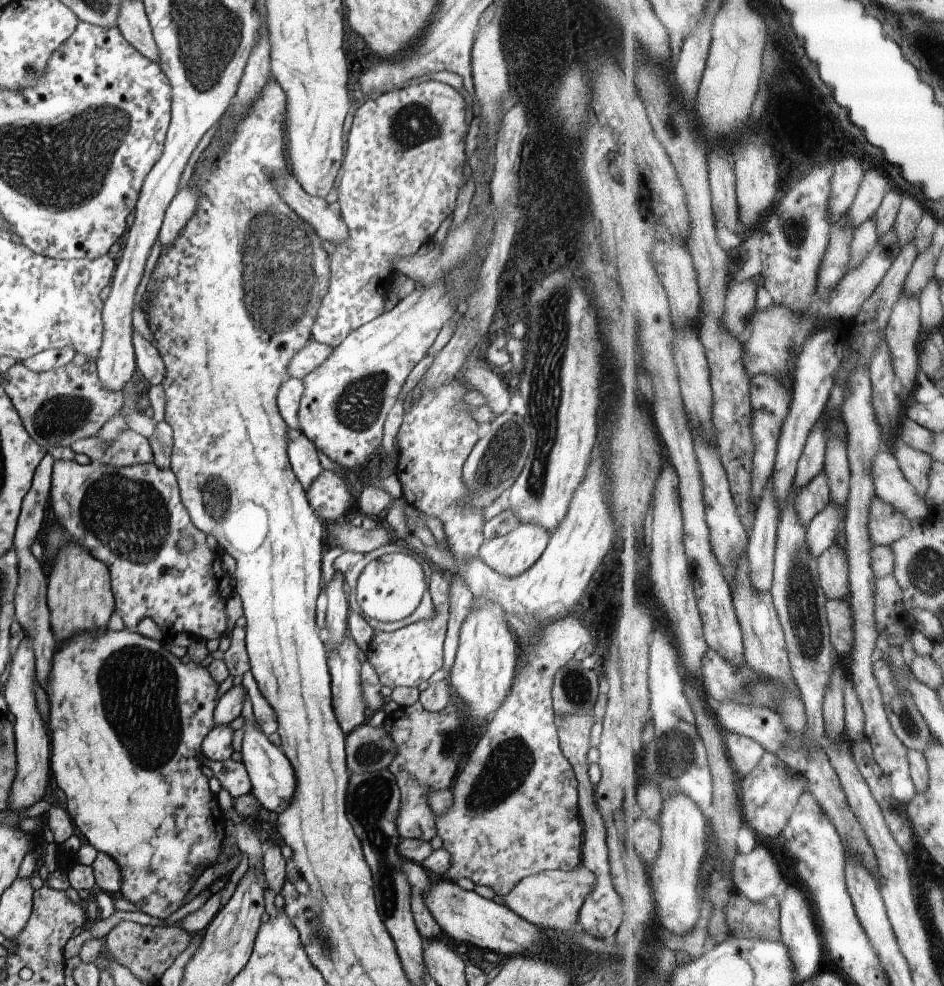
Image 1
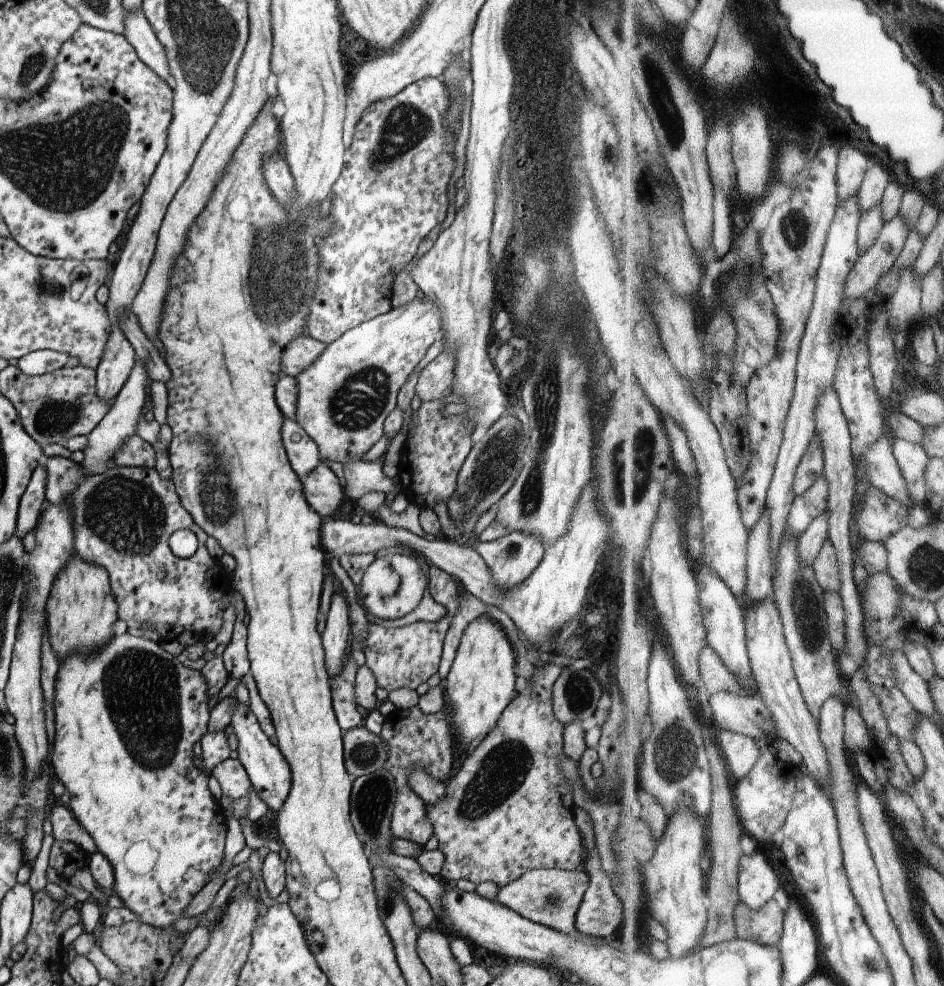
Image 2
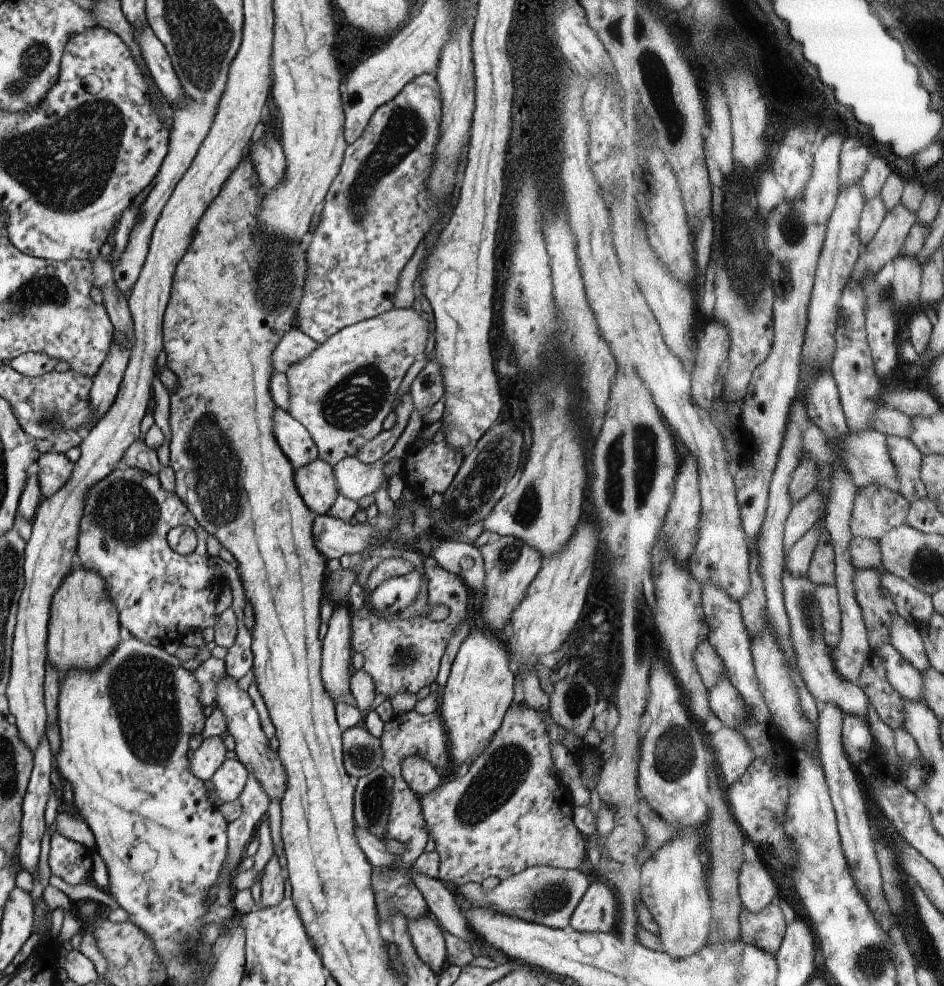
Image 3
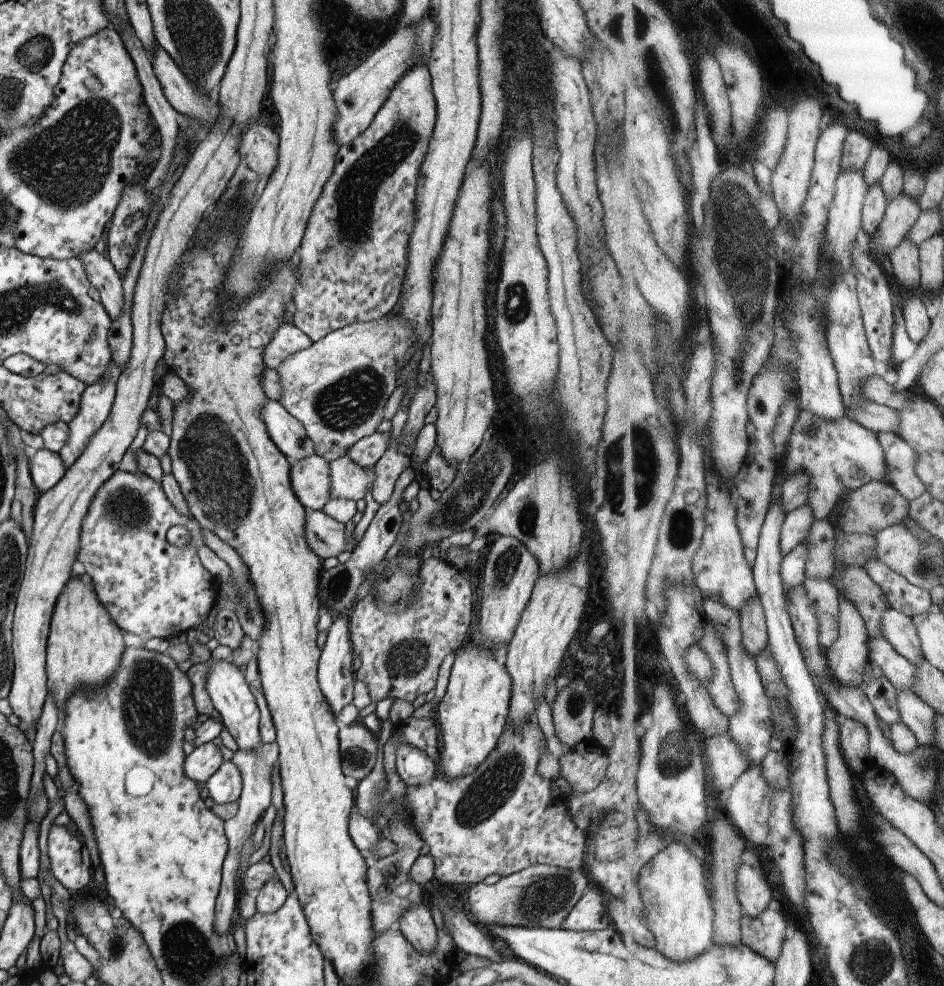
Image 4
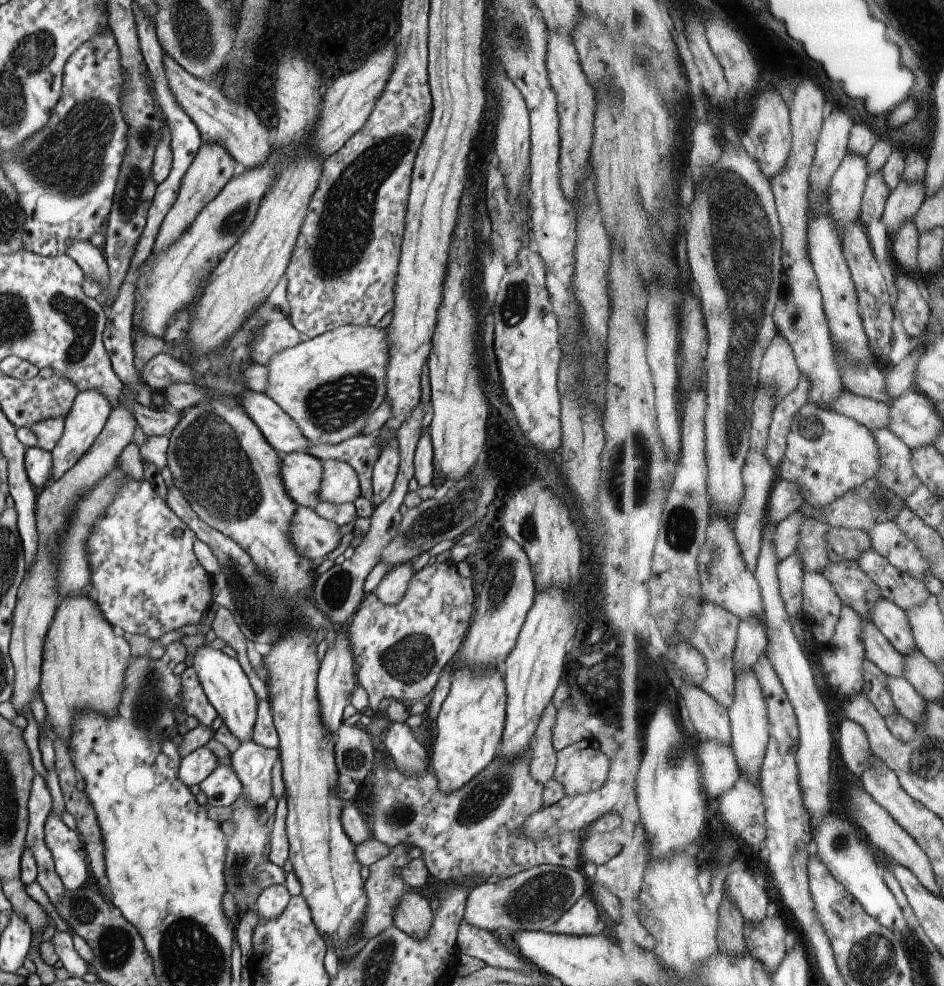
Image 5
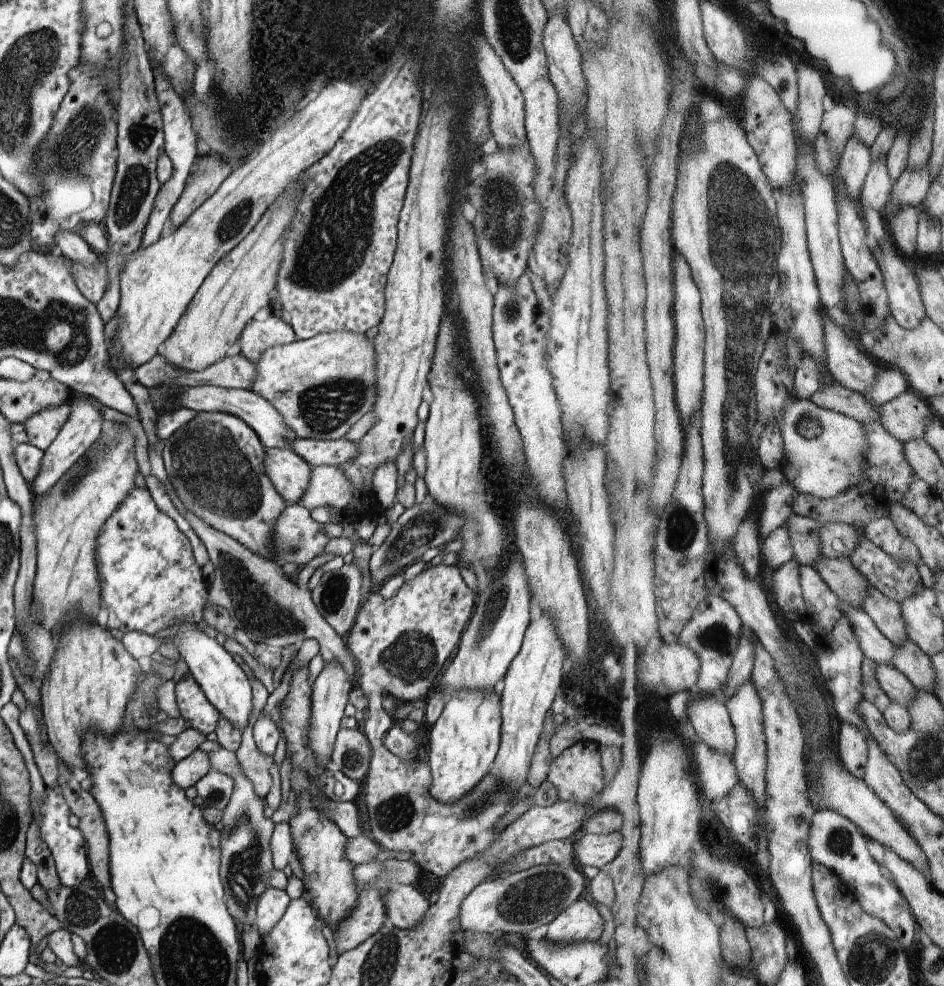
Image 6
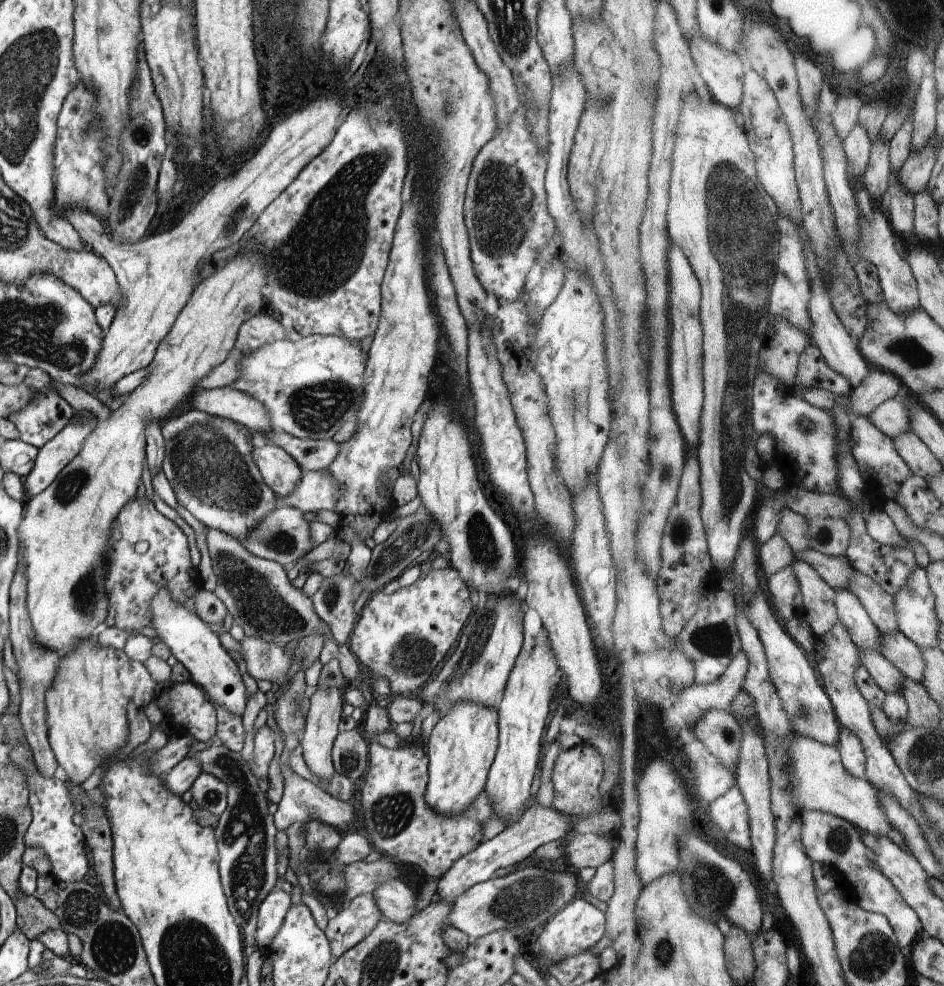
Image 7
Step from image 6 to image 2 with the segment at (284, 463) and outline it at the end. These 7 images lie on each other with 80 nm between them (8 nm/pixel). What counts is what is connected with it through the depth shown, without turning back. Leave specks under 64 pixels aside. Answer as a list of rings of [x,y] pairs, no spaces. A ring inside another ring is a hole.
[[[322,462],[300,480],[308,504],[322,520],[334,517],[335,512],[340,512],[344,500],[348,500],[336,474]]]

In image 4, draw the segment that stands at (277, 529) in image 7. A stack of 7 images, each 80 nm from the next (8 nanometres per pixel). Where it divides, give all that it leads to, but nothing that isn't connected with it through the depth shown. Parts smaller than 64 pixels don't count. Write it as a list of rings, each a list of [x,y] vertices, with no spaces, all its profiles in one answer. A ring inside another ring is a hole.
[[[305,510],[304,538],[308,548],[323,562],[342,552],[352,553],[357,546],[353,536],[346,534],[346,526],[326,516],[322,511]]]

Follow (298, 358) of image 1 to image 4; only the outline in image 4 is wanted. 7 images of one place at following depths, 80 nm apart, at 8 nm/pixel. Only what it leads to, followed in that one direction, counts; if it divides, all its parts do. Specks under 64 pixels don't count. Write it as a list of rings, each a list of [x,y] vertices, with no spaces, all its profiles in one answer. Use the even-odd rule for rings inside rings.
[[[287,319],[276,328],[274,338],[268,342],[264,350],[264,364],[267,368],[276,370],[288,356],[308,348],[310,344],[313,344],[310,338]]]

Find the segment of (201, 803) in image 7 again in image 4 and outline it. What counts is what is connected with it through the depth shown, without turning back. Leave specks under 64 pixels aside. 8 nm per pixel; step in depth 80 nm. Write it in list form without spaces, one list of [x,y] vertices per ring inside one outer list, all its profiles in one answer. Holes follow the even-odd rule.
[[[223,759],[218,770],[206,780],[205,797],[214,805],[237,802],[242,786],[242,774],[236,764]]]

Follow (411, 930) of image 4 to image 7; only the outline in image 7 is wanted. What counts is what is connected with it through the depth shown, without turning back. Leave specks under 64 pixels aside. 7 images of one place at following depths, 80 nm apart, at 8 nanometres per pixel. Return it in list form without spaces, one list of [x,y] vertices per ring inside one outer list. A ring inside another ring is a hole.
[[[399,879],[382,883],[372,894],[384,918],[392,922],[405,923],[418,913],[416,911],[418,897],[408,884]]]

